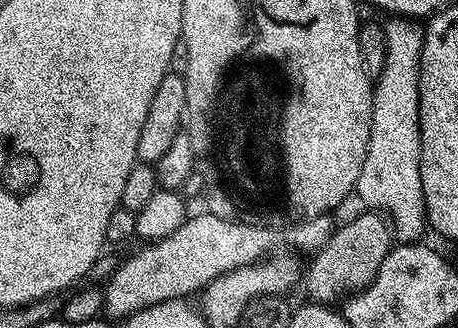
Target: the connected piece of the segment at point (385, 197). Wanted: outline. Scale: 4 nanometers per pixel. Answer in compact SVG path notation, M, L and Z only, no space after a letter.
M390 17L384 23L386 29L386 52L384 53L384 69L373 80L372 86L374 96L372 97L372 129L368 137L368 153L364 153L364 169L360 169L358 186L356 188L357 198L362 198L362 207L371 211L379 212L390 220L390 225L394 233L394 238L398 243L416 243L423 238L422 234L427 234L428 224L426 222L426 202L424 201L424 189L420 181L420 149L422 148L422 134L420 133L420 97L418 96L418 86L420 85L420 57L424 49L424 37L426 28L419 20L403 19L401 17Z

